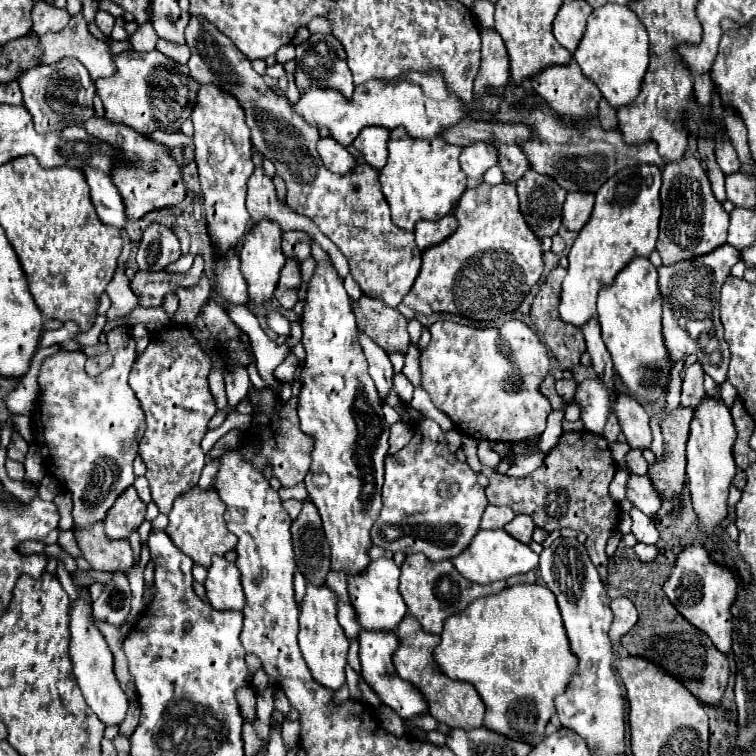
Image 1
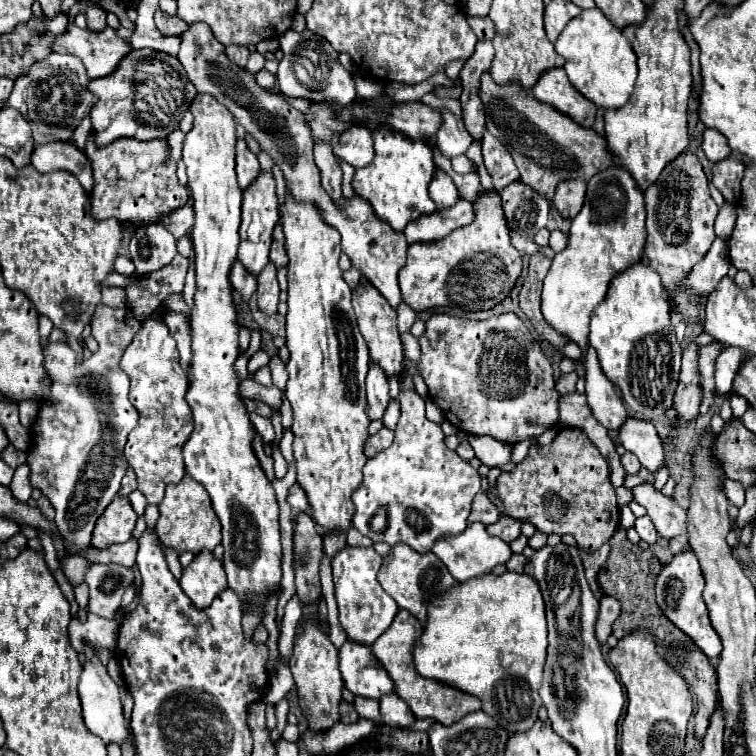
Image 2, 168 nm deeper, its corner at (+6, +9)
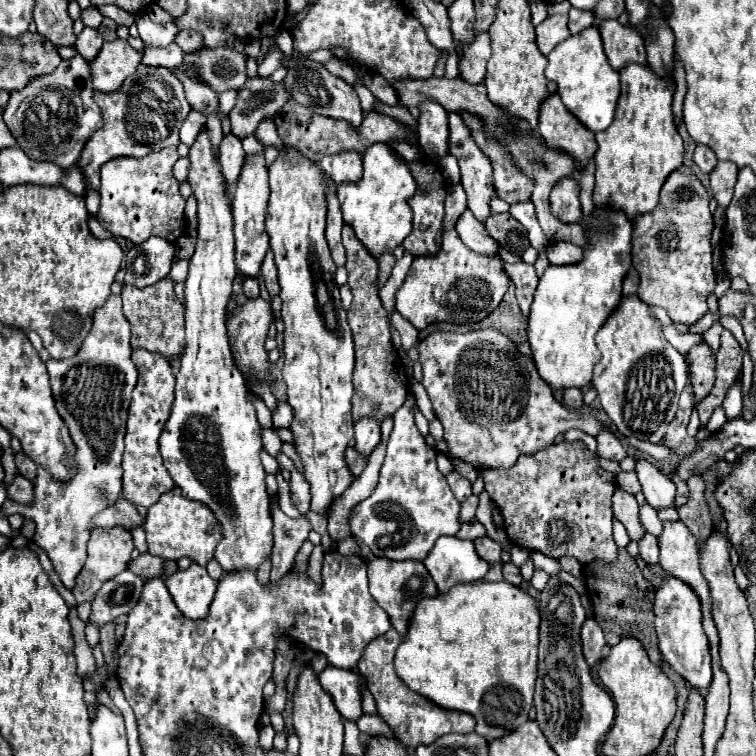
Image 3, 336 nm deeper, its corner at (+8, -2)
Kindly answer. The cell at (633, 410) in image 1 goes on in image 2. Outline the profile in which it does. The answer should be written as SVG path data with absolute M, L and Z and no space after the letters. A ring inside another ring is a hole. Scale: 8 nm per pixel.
M628 417L620 427L620 441L628 451L632 451L640 459L640 463L650 473L654 473L658 467L664 465L662 439L658 437L650 421Z

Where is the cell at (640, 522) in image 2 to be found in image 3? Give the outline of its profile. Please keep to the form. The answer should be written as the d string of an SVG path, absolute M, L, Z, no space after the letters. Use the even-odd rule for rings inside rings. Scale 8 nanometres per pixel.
M646 534L640 542L640 558L648 564L648 566L656 566L660 560L658 560L658 554L660 554L660 548L658 548L658 540L652 536L652 534Z

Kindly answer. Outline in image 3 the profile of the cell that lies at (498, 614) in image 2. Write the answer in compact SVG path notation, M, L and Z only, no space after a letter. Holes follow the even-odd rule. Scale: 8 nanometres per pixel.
M464 582L446 594L420 600L408 624L408 634L394 656L394 668L400 680L416 694L436 702L446 710L468 712L476 718L476 732L494 740L528 722L534 684L538 676L538 626L540 612L536 600L510 582Z

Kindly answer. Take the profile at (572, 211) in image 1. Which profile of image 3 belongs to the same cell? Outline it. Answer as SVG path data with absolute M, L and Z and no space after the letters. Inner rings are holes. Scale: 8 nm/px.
M572 176L560 178L550 192L550 210L564 224L574 224L582 218L578 192L578 182Z

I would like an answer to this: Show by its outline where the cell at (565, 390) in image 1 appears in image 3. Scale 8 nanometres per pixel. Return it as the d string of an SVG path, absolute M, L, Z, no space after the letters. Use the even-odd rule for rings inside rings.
M568 388L568 392L564 392L564 406L576 410L576 408L580 408L582 404L584 404L584 394L582 394L582 390L578 390L578 388Z

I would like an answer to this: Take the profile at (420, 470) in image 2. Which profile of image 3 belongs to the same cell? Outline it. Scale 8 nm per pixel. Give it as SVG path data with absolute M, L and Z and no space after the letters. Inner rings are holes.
M414 396L394 416L394 428L386 444L378 488L370 498L352 508L350 530L374 556L390 560L424 560L440 536L454 536L460 528L460 502L454 498L446 478L436 468L436 452L424 444L412 416Z

